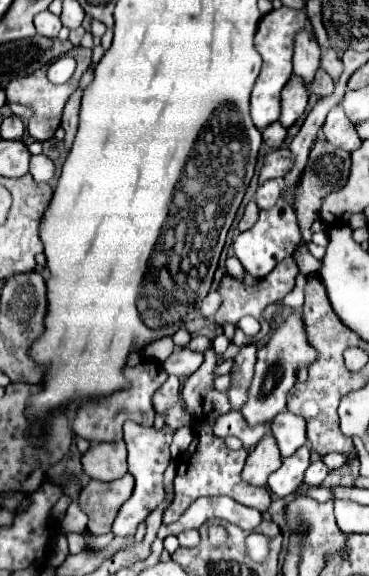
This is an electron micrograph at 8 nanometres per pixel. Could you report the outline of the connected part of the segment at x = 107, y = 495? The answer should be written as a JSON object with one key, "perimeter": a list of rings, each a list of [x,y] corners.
{"perimeter":[[[126,473],[124,477],[110,483],[92,479],[80,491],[80,505],[90,517],[88,521],[90,535],[96,537],[102,533],[110,533],[110,527],[118,515],[118,509],[132,495],[132,489],[134,489],[134,477]]]}

